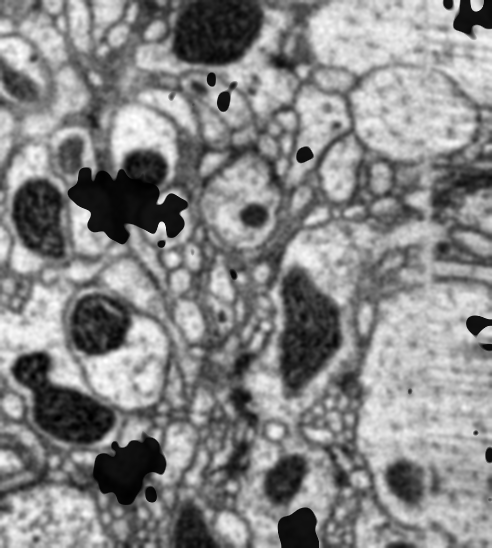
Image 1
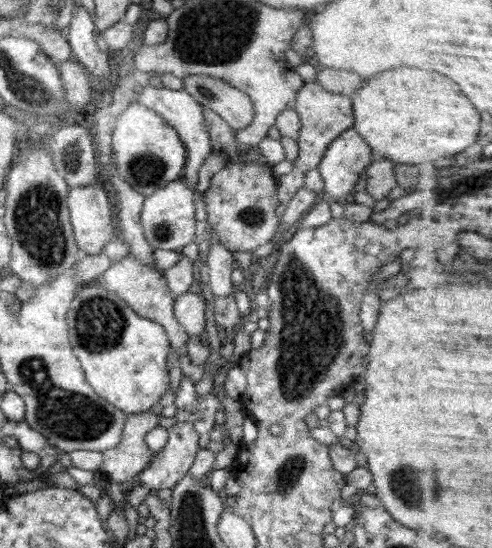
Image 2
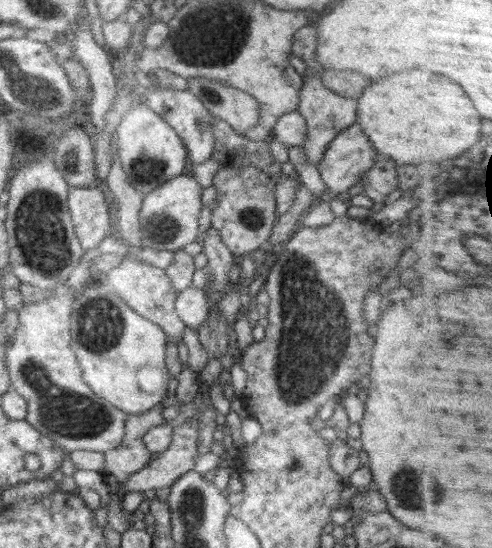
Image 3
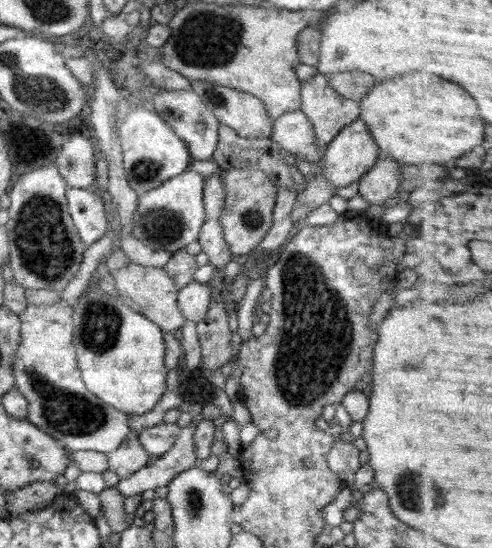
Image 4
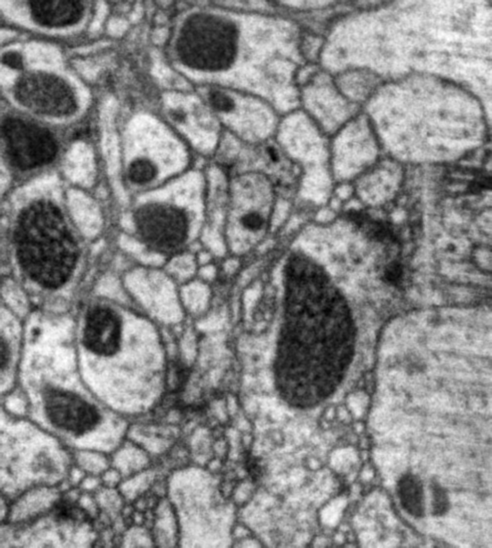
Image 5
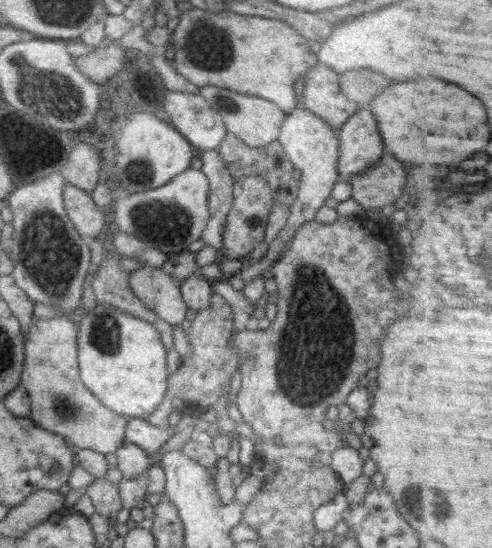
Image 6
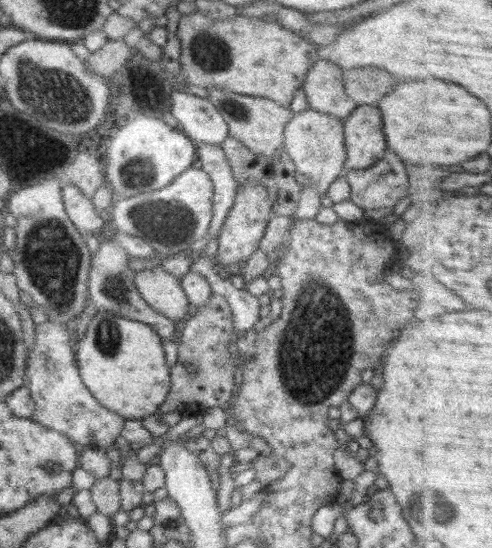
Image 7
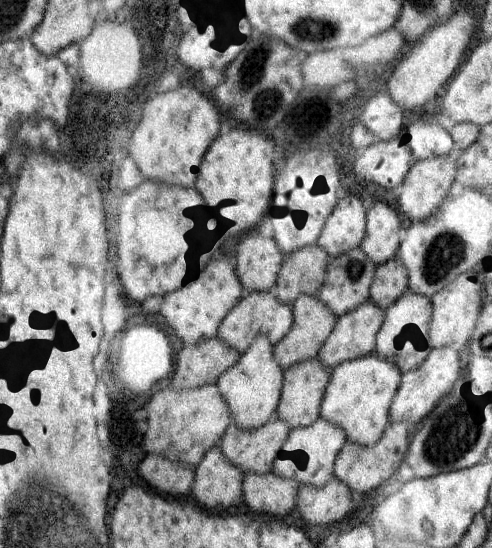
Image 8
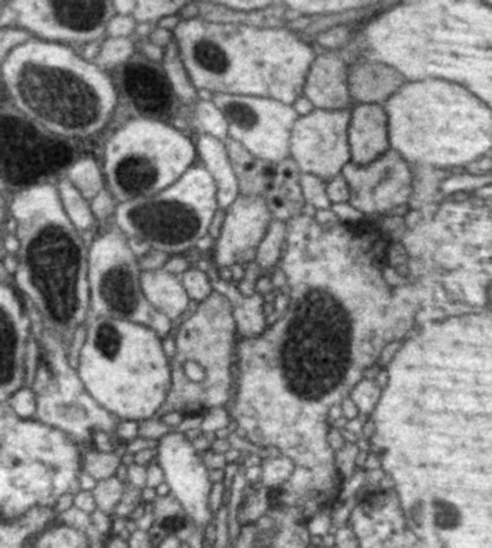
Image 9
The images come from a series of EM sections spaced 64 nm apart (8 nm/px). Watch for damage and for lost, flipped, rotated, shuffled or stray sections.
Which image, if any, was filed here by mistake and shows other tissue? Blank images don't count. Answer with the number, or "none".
8

